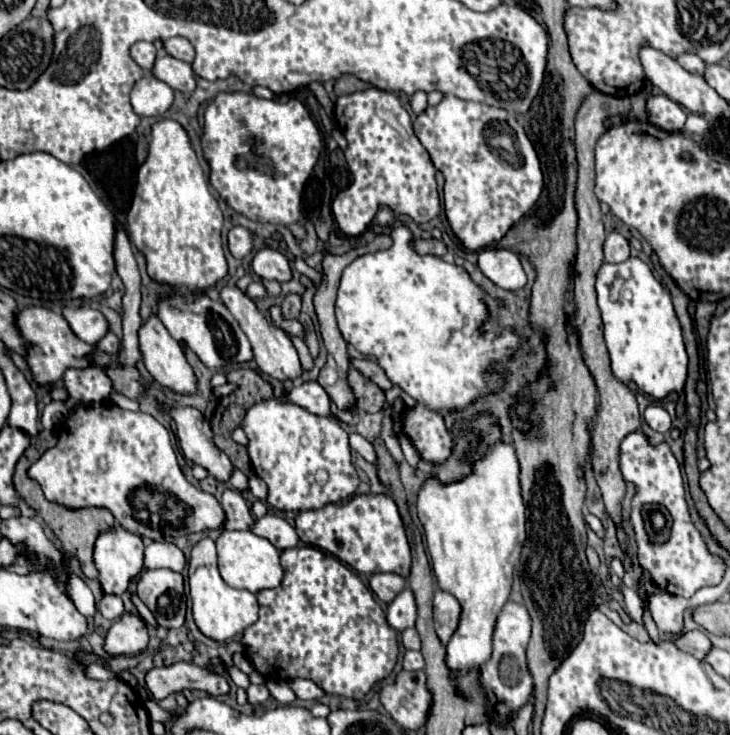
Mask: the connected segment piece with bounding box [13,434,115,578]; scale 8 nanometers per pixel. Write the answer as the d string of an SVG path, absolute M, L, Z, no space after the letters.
M37 434L35 438L31 438L31 446L25 450L25 454L21 456L21 460L17 462L17 468L15 468L15 474L13 474L13 484L17 488L17 494L37 512L37 516L45 522L47 528L51 528L51 532L55 534L55 538L59 540L61 548L67 552L67 554L73 554L79 564L81 564L81 570L87 578L95 578L95 564L93 564L93 544L97 540L97 536L101 536L101 532L109 532L115 528L115 520L111 516L109 510L105 508L83 508L83 510L67 510L67 508L61 508L59 504L53 504L49 500L45 500L39 484L31 478L27 478L27 468L37 462L41 458L41 454L49 448L47 440L55 440L53 436L45 436L45 434Z

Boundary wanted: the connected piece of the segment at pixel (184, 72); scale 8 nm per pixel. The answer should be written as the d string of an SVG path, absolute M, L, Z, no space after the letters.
M171 56L157 58L151 68L151 76L169 84L173 90L181 90L181 92L195 90L195 74L191 70L191 64L185 64Z

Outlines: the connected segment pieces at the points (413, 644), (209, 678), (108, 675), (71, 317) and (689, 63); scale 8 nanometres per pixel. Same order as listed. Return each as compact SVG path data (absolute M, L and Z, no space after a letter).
M407 628L407 630L403 632L401 640L403 640L403 646L405 646L407 650L419 650L419 648L421 648L421 638L417 636L417 630L415 630L415 628Z
M175 662L171 666L151 668L145 674L145 682L147 682L149 692L157 700L163 700L169 694L181 692L185 688L205 690L205 692L209 692L213 696L229 692L229 684L227 684L227 680L223 676L213 674L213 672L205 670L205 668L199 668L199 666L189 664L189 662Z
M91 664L87 666L85 674L89 679L95 680L109 680L117 676L115 672L107 670L98 664Z
M65 308L63 316L75 336L87 344L97 344L109 330L105 316L91 308Z
M681 54L681 56L677 56L677 62L687 72L693 72L693 74L703 74L705 72L705 62L697 54Z

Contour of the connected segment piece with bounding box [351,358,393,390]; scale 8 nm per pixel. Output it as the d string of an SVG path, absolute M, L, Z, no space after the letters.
M351 358L351 364L355 368L359 368L367 378L371 378L381 390L389 390L393 386L391 380L385 376L383 368L375 360L355 360L355 358Z

